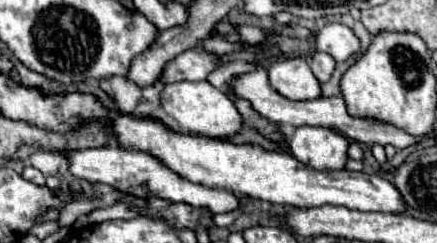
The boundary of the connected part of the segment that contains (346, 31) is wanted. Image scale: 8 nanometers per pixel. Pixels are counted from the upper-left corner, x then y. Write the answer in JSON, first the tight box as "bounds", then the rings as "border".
{"bounds":[314,22,360,62],"border":[[[330,22],[322,26],[316,32],[314,40],[316,40],[316,48],[328,52],[336,62],[344,62],[360,50],[360,42],[354,36],[354,32],[340,22]]]}

